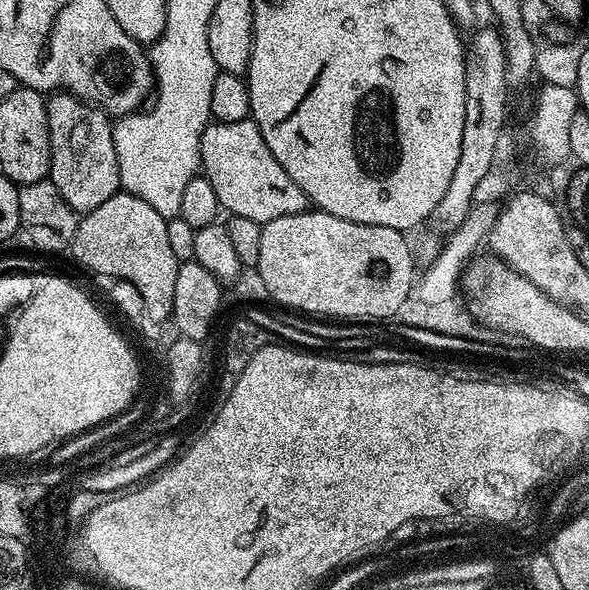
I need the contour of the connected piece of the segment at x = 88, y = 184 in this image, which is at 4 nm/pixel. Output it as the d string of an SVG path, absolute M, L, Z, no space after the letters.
M53 93L46 101L51 134L48 178L77 214L87 214L121 189L111 119L108 114L68 93Z

